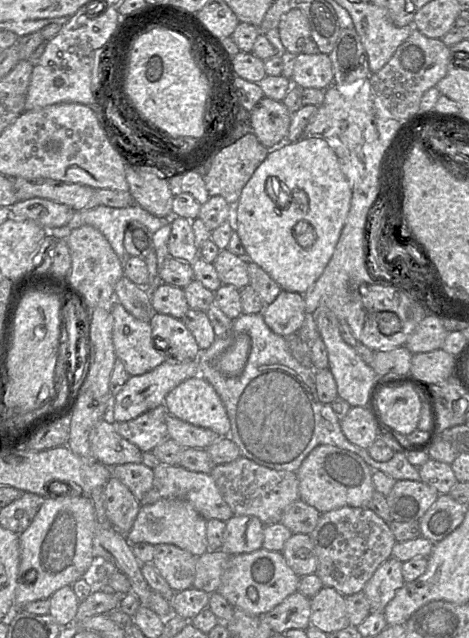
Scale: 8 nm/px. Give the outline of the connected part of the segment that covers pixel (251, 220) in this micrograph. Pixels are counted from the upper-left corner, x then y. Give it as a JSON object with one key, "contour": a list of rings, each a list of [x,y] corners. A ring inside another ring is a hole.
{"contour":[[[304,135],[300,139],[290,142],[280,149],[270,151],[267,157],[264,159],[264,161],[254,171],[249,181],[243,187],[238,202],[233,206],[234,231],[237,232],[246,250],[246,254],[249,261],[252,261],[256,263],[258,266],[260,266],[280,286],[282,290],[296,292],[304,295],[309,290],[309,288],[315,283],[315,281],[321,276],[334,253],[335,247],[340,238],[341,231],[343,229],[349,211],[351,194],[352,191],[350,188],[349,181],[346,179],[346,176],[344,175],[343,171],[340,168],[339,161],[335,152],[329,146],[324,137],[322,135]],[[274,180],[276,180],[279,183],[280,190],[283,193],[282,201],[284,201],[284,204],[280,206],[271,197],[271,191],[272,191],[271,186],[272,181]],[[299,222],[307,222],[314,229],[316,233],[316,240],[310,248],[301,247],[296,240],[294,227]]]}

